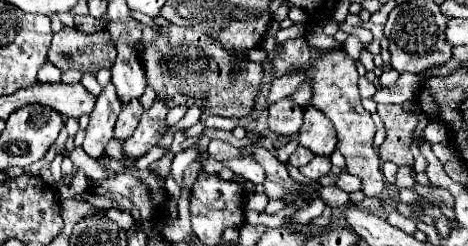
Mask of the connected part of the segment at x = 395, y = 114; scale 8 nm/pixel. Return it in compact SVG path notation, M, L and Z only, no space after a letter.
M378 104L378 114L386 124L386 140L380 144L380 160L412 166L410 145L418 124L417 116L406 114L406 110L396 104Z

